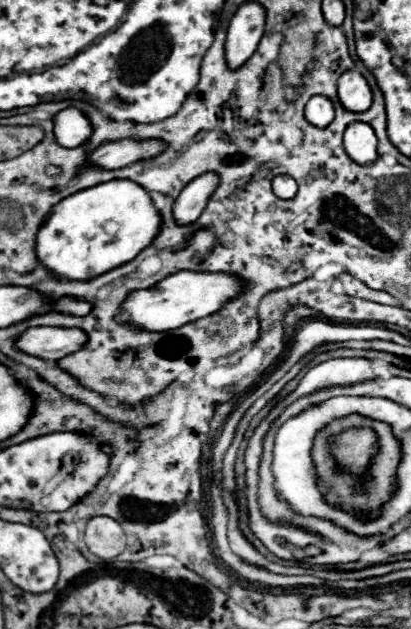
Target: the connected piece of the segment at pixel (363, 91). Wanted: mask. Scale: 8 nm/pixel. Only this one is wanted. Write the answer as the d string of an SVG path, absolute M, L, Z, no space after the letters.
M349 69L339 77L339 101L345 109L355 113L367 111L371 107L371 87L357 69Z

